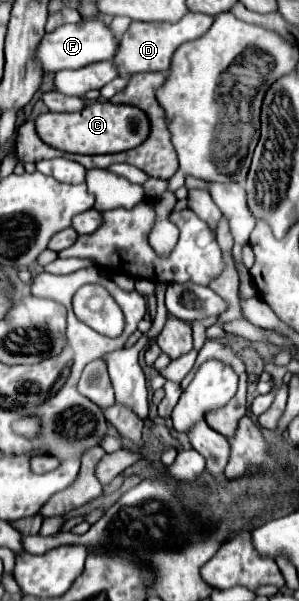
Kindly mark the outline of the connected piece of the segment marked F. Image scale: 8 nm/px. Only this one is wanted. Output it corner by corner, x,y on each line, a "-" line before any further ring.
82,19
76,25
62,25
52,33
46,33
36,55
46,73
57,73
60,70
80,69
86,65
103,60
112,60
120,45
112,29
100,19

